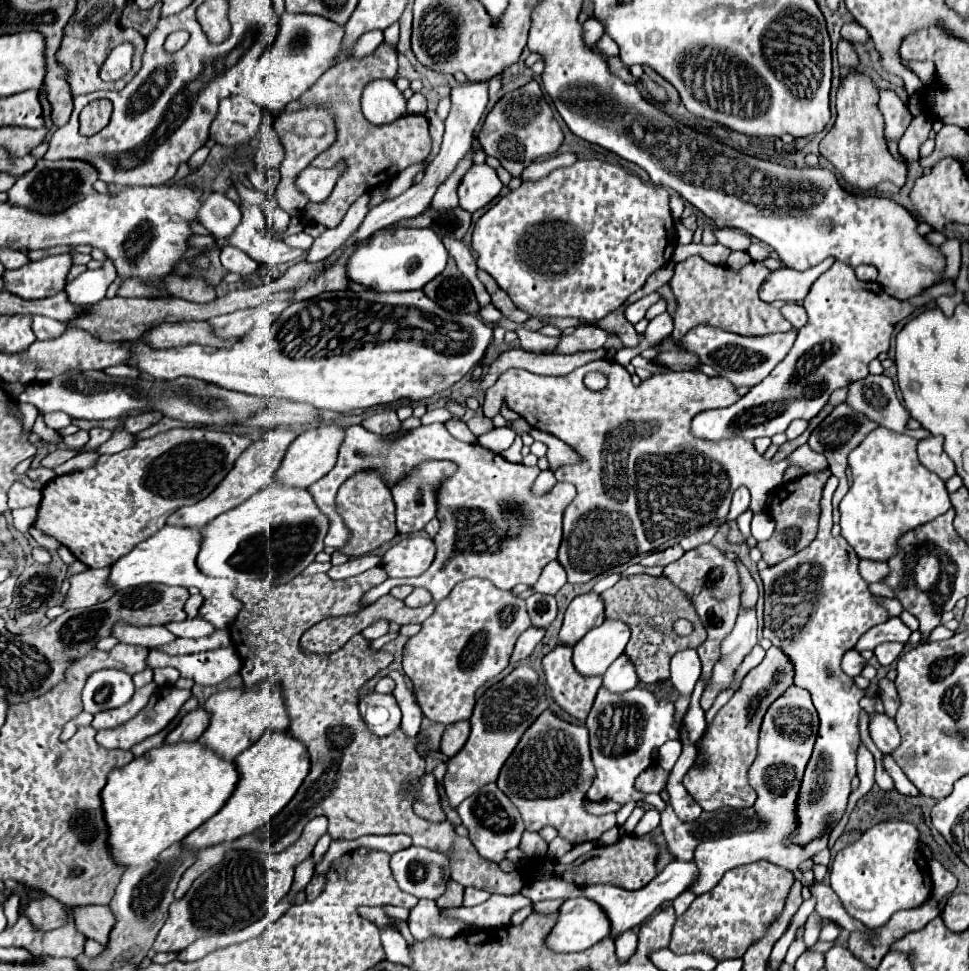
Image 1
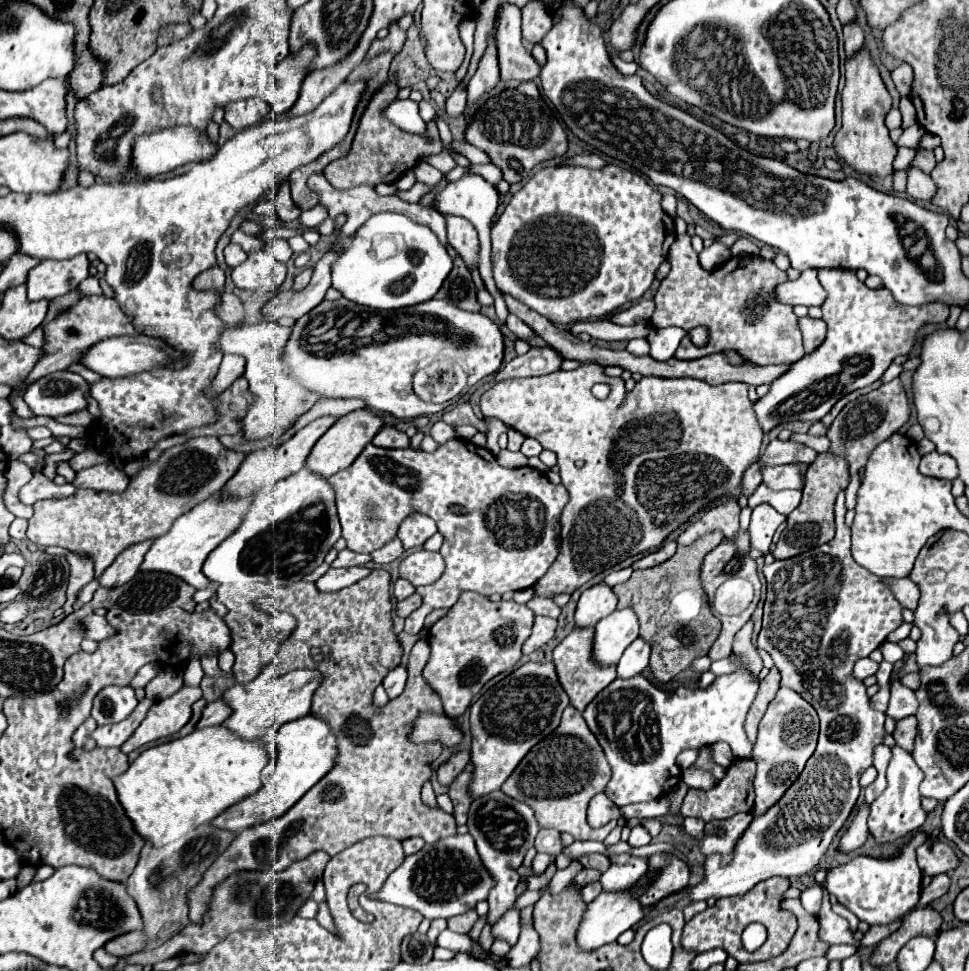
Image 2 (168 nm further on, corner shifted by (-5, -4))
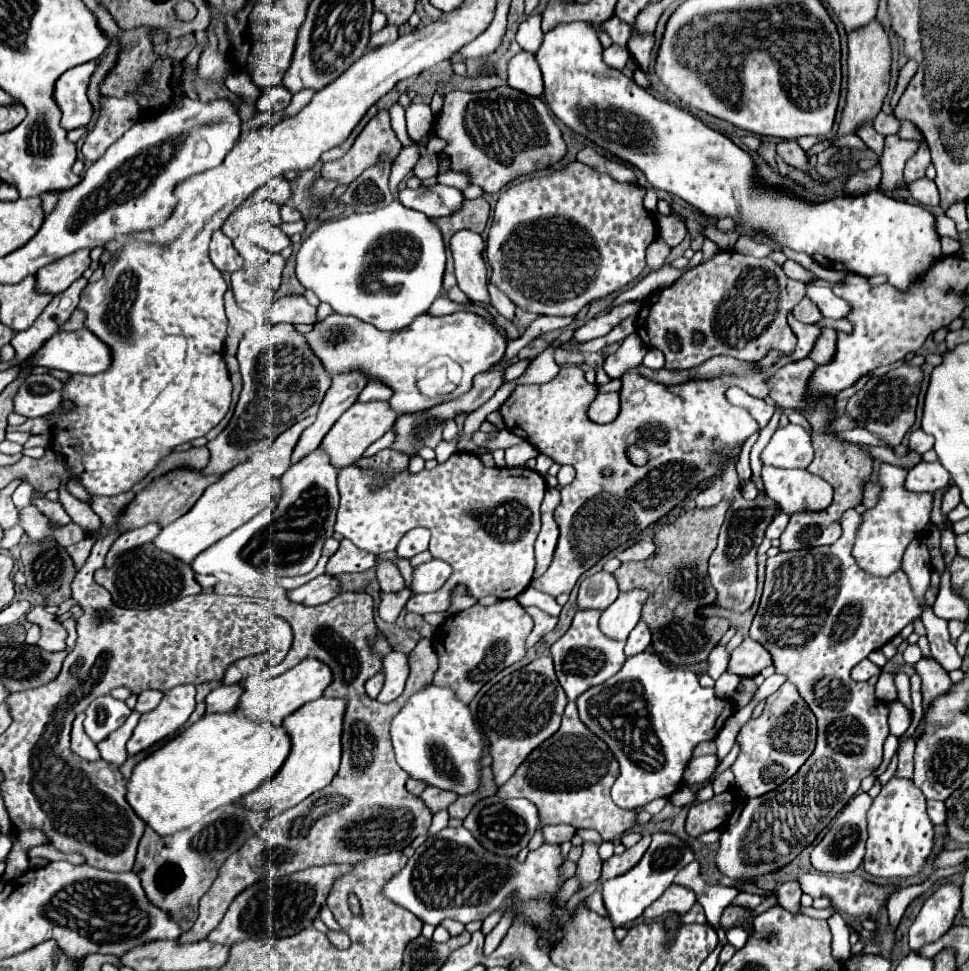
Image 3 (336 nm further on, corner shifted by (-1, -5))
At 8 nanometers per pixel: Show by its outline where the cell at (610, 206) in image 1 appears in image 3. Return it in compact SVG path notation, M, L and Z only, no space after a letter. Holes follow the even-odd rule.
M578 161L562 171L532 177L502 191L488 235L486 257L492 267L490 281L504 291L516 307L536 315L576 315L586 303L606 297L630 281L636 281L646 267L646 247L656 237L654 217L642 205L644 187L618 183Z

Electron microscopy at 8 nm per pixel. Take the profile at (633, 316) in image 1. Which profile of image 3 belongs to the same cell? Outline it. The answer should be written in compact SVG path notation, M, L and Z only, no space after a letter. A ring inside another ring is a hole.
M630 301L630 303L624 303L620 307L614 307L612 311L608 313L602 313L590 321L586 321L582 327L578 327L570 339L570 343L586 343L586 341L592 341L592 339L598 339L598 337L604 337L606 333L610 333L620 321L624 321L628 315L632 313L638 313L640 311L640 305L638 301Z

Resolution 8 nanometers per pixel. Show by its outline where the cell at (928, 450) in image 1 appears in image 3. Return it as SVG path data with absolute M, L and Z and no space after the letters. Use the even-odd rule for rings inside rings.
M918 463L914 469L908 471L904 487L912 493L934 493L950 483L950 473L938 463Z

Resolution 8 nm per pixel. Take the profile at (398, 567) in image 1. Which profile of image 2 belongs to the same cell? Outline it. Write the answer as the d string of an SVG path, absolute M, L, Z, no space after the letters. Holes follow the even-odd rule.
M414 550L400 562L400 578L408 580L414 586L426 586L440 578L444 572L444 560L440 552L430 550Z

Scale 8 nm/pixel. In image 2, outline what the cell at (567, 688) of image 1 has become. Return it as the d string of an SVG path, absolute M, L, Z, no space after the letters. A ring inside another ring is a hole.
M576 628L554 648L554 664L558 680L564 692L568 694L570 704L580 712L584 712L584 708L598 696L598 692L602 692L616 678L616 668L596 668L596 664L592 664L592 632L594 628L586 630Z

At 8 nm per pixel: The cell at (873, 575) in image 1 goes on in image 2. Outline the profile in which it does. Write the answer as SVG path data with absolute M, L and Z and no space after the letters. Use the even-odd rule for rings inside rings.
M882 578L882 580L886 586L890 586L892 594L896 594L896 598L900 600L902 606L906 606L910 610L916 608L916 600L920 598L920 592L910 578Z

